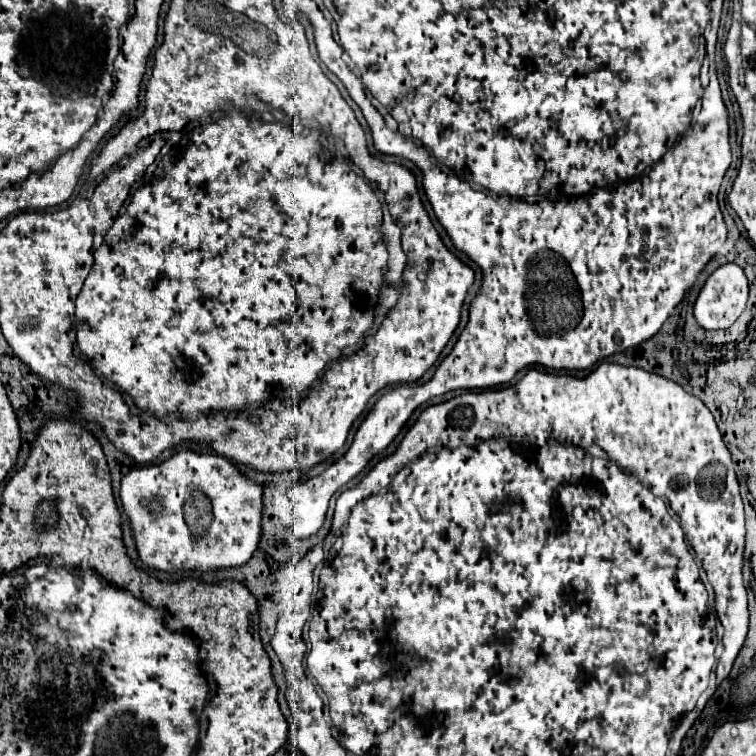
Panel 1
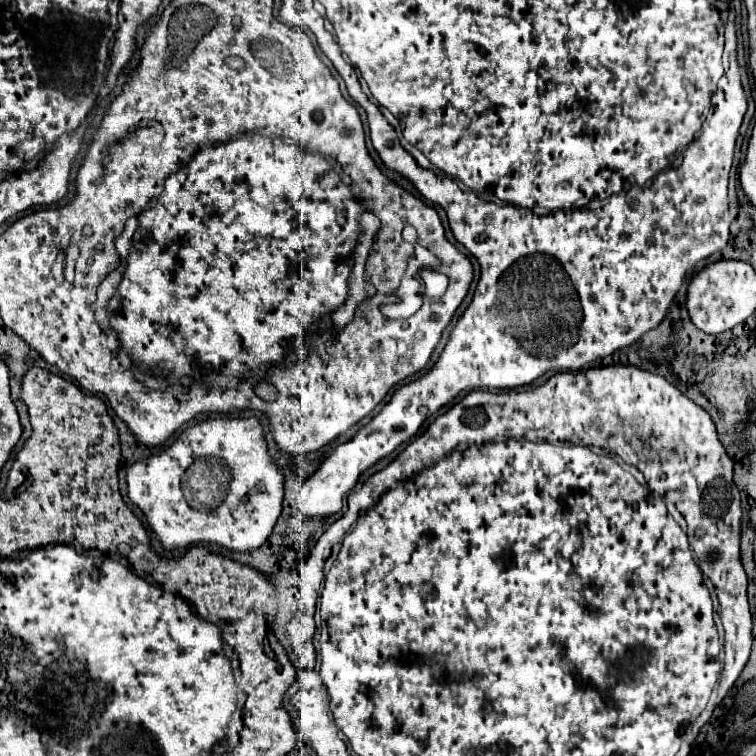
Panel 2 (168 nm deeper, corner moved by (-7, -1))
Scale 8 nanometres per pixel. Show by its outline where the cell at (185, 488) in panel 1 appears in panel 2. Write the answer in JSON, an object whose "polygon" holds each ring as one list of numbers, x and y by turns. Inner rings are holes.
{"polygon":[[217,418,187,428,157,458,135,462,127,470,127,496,141,508,163,550,219,544,251,552,267,542,281,514,283,476,267,454,257,418]]}

